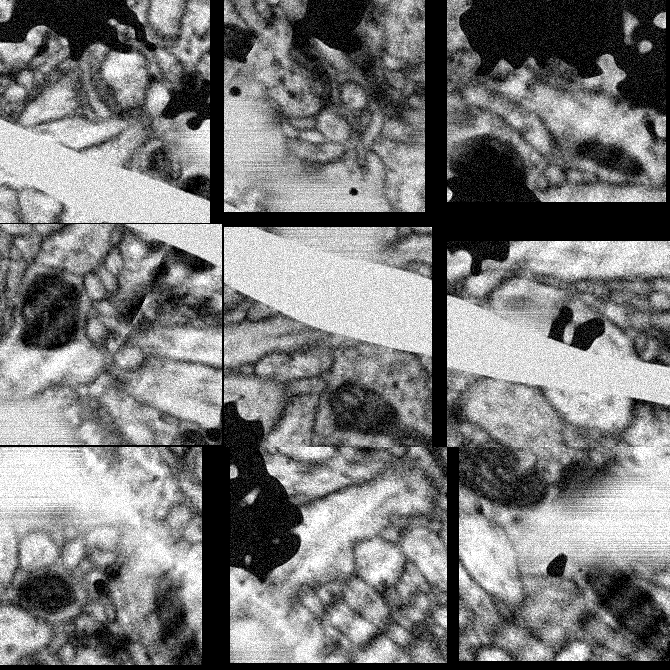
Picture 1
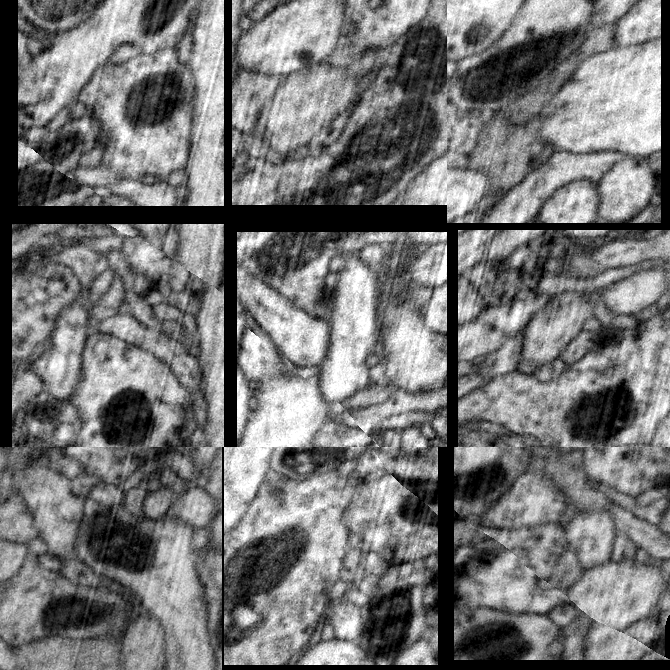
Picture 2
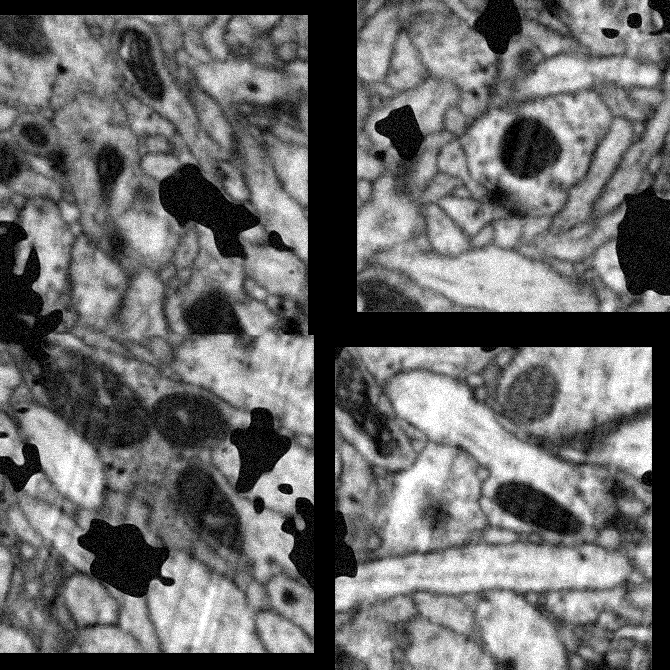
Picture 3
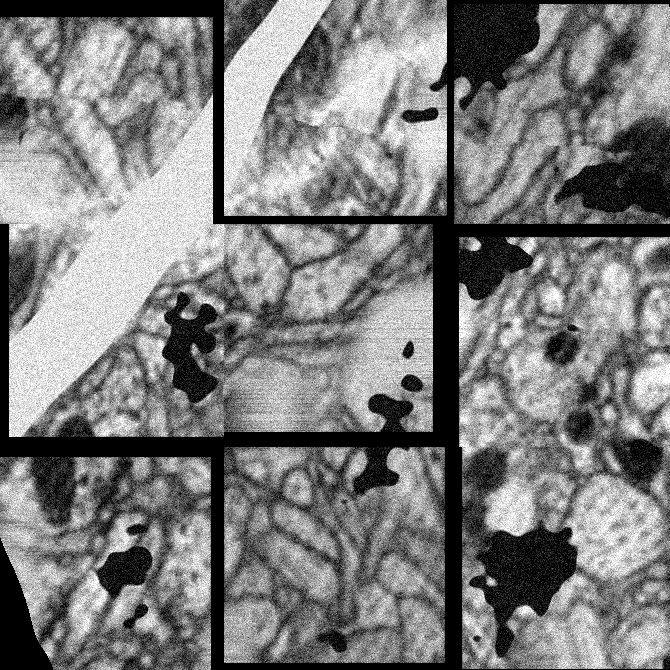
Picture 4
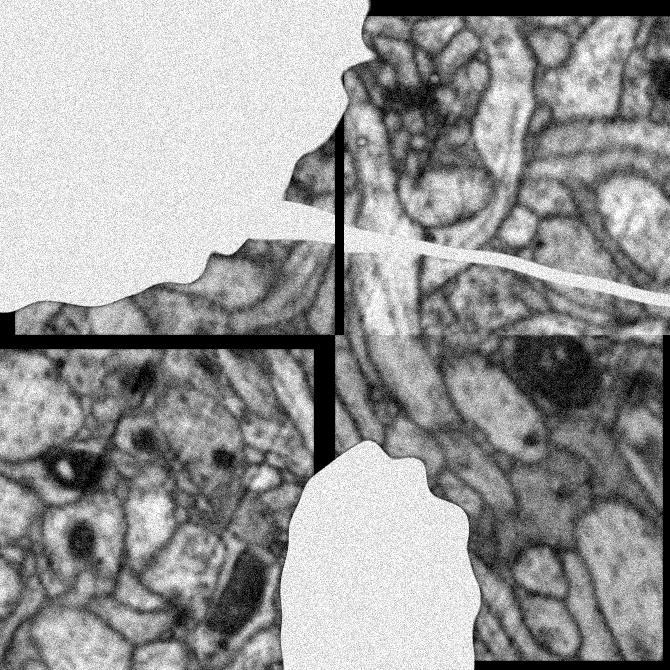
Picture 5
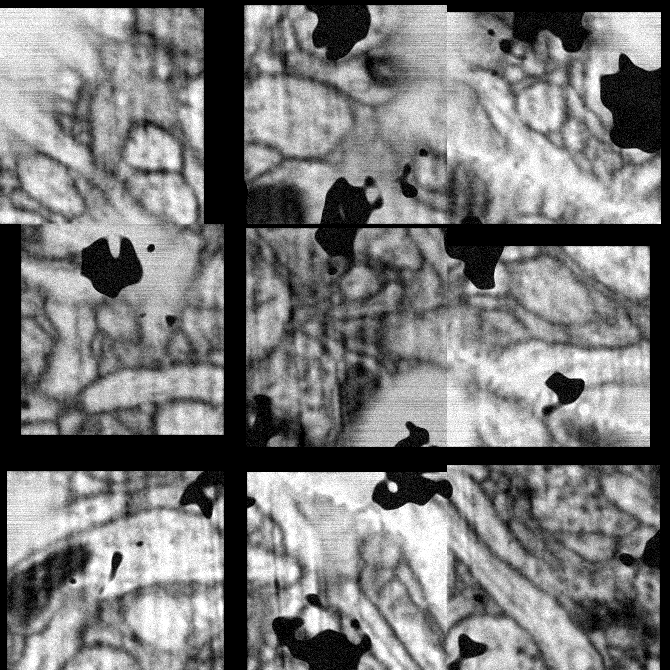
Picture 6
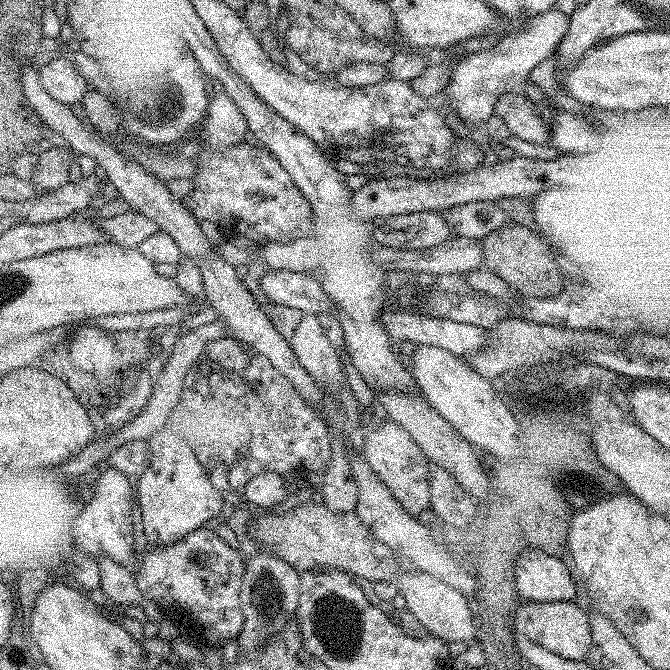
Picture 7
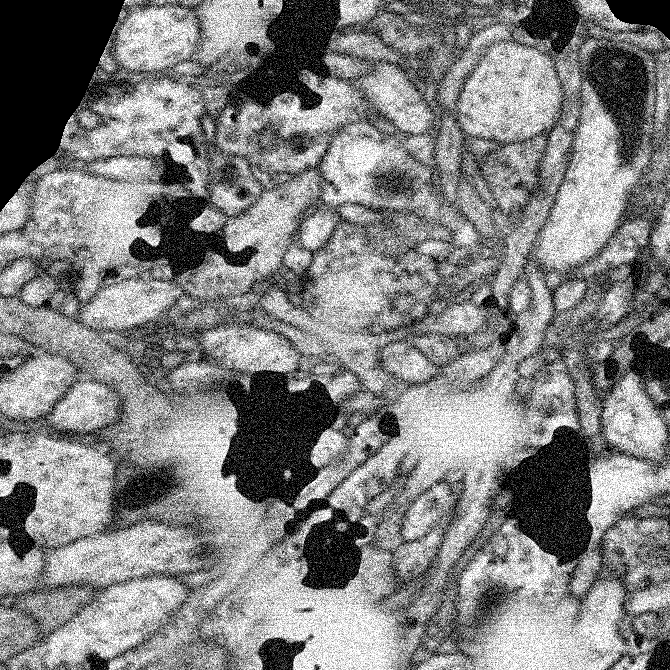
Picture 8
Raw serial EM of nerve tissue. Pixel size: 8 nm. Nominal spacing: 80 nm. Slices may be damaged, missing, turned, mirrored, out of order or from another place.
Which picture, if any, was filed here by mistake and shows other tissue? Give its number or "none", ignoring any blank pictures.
none

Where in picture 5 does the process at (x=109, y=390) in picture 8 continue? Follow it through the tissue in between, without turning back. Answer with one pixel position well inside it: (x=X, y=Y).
(x=538, y=571)

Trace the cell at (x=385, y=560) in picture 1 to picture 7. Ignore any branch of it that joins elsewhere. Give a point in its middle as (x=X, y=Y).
(x=390, y=451)

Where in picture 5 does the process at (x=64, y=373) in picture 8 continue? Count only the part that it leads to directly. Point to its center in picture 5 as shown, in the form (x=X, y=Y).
(x=550, y=622)

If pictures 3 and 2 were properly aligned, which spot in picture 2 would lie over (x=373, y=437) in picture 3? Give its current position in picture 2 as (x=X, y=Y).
(x=67, y=150)

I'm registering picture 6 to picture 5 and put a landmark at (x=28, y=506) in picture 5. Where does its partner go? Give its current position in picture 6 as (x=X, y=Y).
(x=357, y=110)

